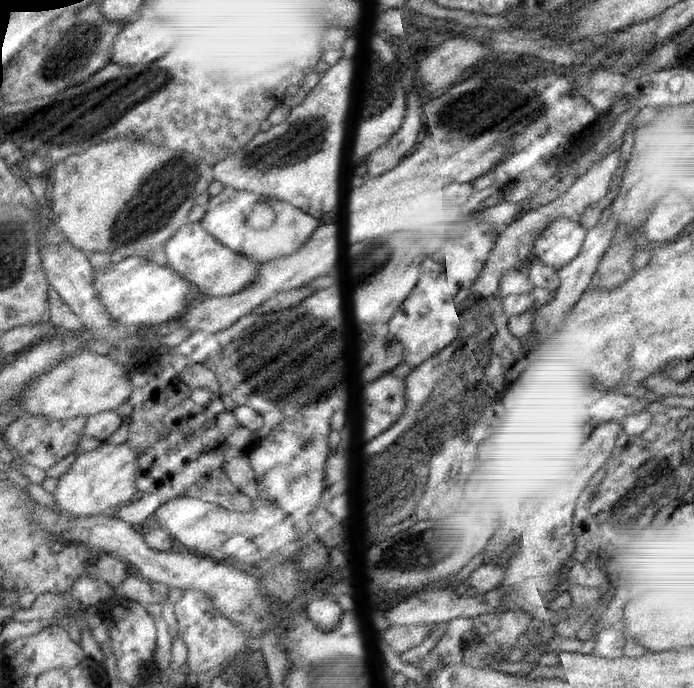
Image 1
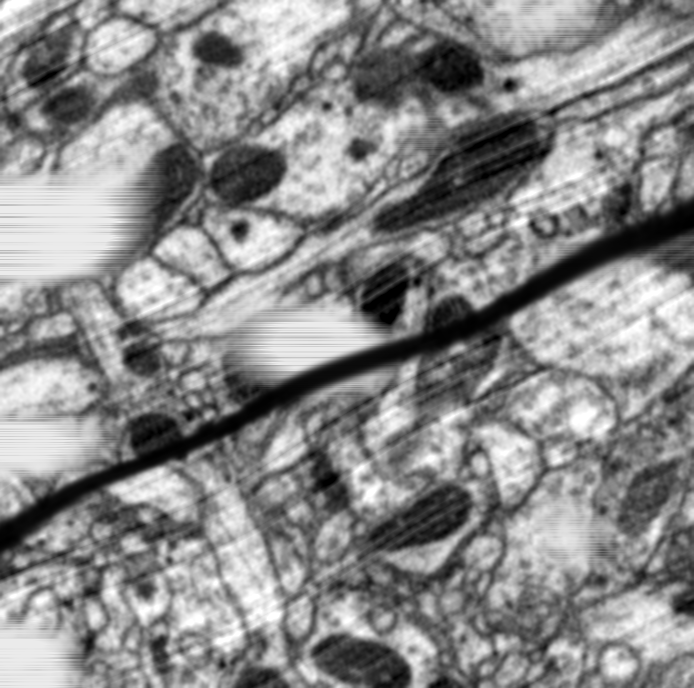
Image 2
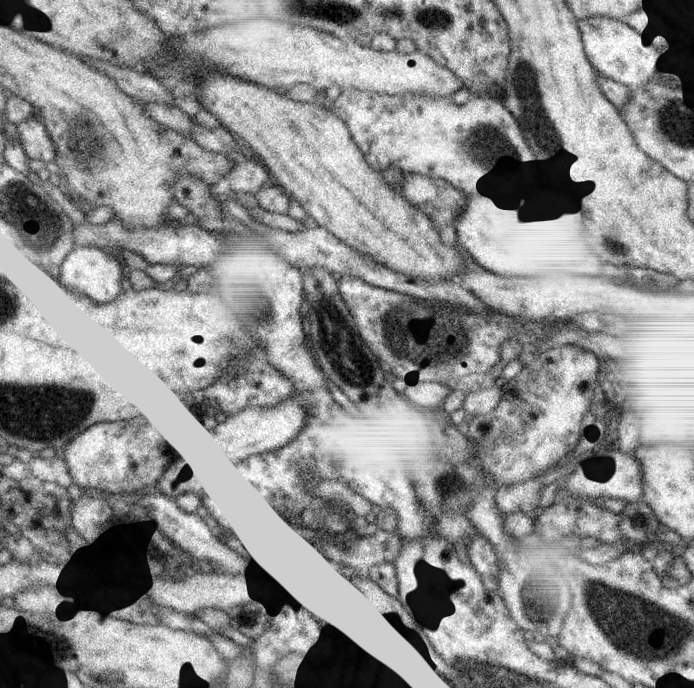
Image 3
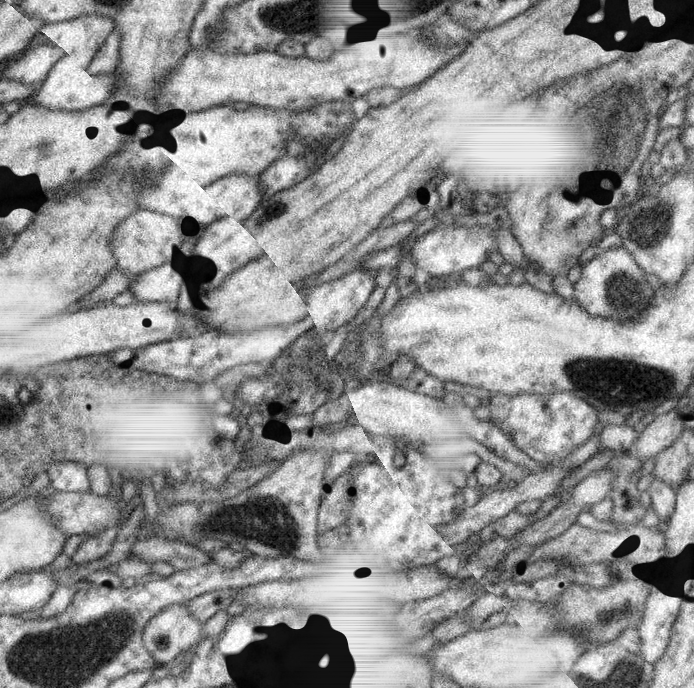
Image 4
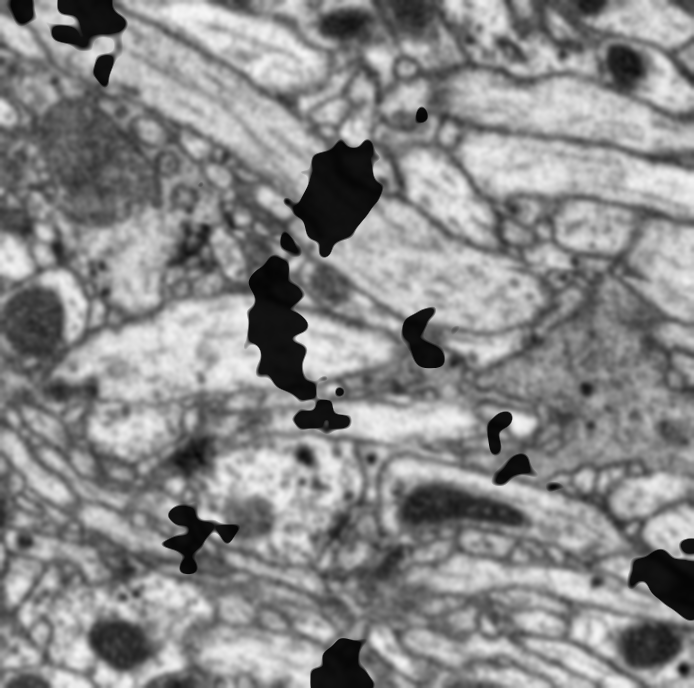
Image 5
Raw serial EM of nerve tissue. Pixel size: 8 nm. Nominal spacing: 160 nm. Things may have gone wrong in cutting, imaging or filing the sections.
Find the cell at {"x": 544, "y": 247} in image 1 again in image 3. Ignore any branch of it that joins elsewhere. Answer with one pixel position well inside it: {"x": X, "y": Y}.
{"x": 88, "y": 268}

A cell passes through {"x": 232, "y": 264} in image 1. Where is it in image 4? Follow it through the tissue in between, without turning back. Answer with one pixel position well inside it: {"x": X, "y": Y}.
{"x": 144, "y": 240}

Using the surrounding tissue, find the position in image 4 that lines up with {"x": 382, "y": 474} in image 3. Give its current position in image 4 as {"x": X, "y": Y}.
{"x": 337, "y": 503}

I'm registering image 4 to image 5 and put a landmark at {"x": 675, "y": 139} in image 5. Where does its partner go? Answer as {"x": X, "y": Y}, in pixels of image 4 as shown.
{"x": 44, "y": 151}

